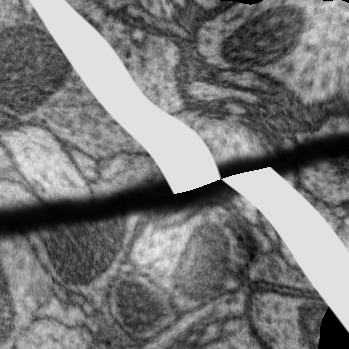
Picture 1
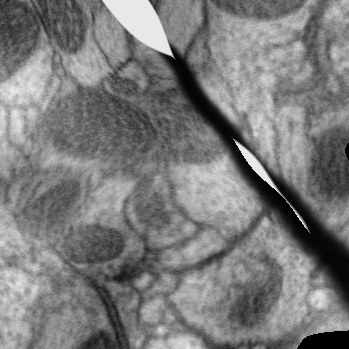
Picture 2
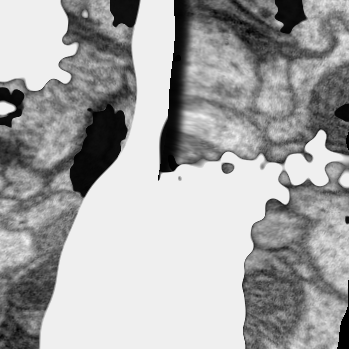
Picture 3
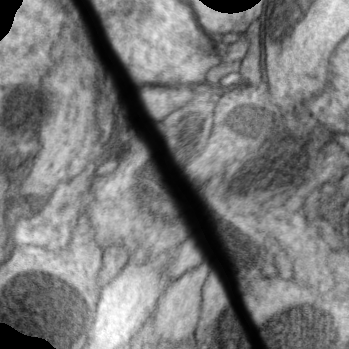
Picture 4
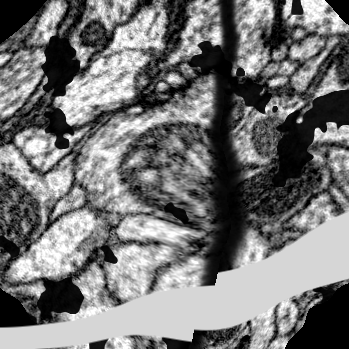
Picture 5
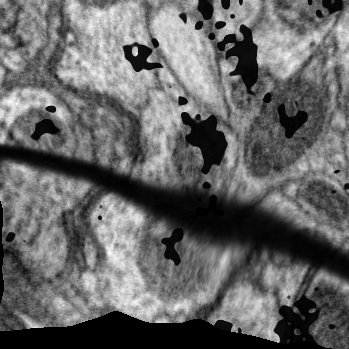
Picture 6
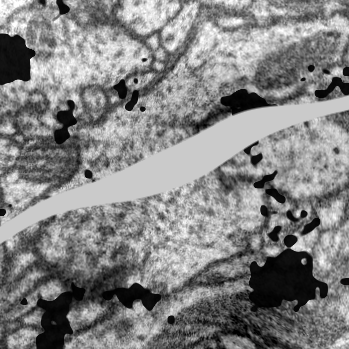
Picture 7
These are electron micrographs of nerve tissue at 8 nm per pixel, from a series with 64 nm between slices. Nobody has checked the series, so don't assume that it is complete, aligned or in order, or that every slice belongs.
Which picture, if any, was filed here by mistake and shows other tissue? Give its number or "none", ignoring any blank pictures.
7

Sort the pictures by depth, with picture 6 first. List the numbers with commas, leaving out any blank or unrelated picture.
6, 1, 2, 4, 5, 3

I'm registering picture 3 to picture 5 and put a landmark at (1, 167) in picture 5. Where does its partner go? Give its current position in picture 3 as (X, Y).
(315, 76)

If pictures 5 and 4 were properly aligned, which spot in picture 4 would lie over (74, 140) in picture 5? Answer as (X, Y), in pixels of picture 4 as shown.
(73, 216)

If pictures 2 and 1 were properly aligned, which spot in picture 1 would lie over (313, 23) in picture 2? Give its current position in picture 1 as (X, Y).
(121, 16)

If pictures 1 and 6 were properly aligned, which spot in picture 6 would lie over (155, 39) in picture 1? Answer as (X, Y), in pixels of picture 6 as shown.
(66, 55)

